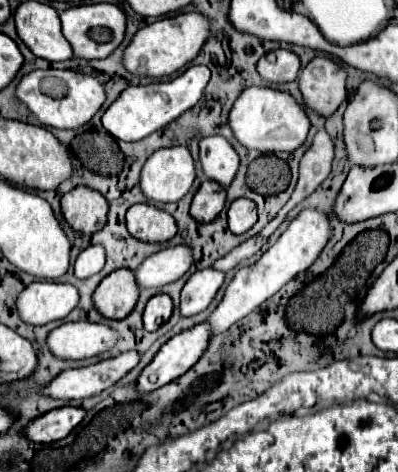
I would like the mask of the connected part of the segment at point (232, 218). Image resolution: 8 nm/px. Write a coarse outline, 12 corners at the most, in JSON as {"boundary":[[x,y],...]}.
{"boundary":[[235,199],[227,211],[235,235],[249,231],[257,221],[251,199]]}

